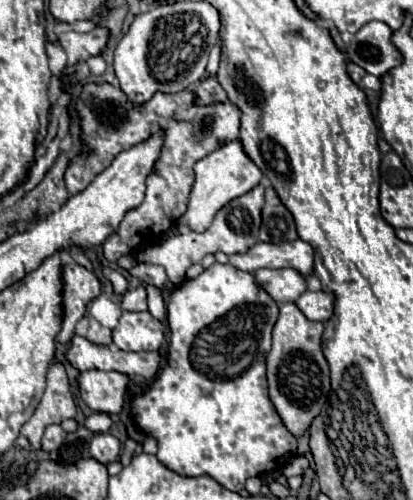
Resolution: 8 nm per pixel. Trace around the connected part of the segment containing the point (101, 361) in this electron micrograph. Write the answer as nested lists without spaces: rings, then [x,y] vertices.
[[[75,336],[73,344],[65,352],[65,358],[77,368],[99,368],[99,370],[115,370],[127,376],[141,376],[151,380],[159,370],[159,354],[157,352],[125,352],[115,346],[99,346],[89,342],[87,338]]]

